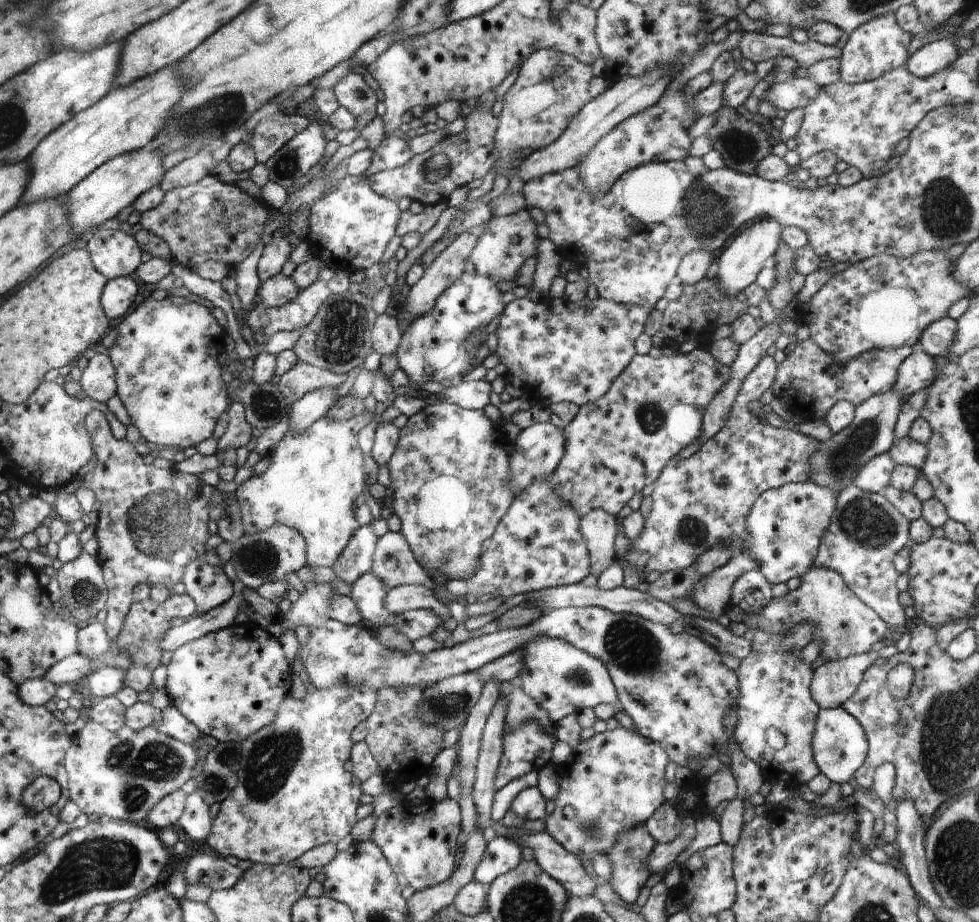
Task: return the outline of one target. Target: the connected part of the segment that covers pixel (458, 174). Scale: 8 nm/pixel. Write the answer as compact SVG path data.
M479 107L464 116L465 130L457 135L448 135L430 150L418 153L401 167L391 171L380 171L369 176L372 190L380 196L398 202L401 198L424 205L448 201L448 197L458 186L466 186L476 178L484 178L492 165L502 156L495 145L495 134L499 118L492 112L483 112Z

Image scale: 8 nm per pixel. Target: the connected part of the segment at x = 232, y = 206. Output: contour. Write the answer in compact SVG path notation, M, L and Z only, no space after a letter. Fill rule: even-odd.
M212 174L204 176L194 184L169 190L156 208L141 213L139 222L144 229L166 241L173 254L172 258L176 259L180 265L194 269L203 262L218 261L229 268L235 268L252 254L258 242L261 241L260 236L264 232L268 216L270 216L268 210L256 198L248 196L244 191L244 204L242 204L242 192L238 190L238 186L224 184Z

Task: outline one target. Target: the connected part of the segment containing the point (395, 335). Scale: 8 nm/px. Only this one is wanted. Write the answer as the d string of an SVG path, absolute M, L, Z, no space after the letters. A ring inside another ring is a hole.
M386 313L375 318L370 334L373 350L381 354L381 356L396 354L403 335L399 329L398 320Z

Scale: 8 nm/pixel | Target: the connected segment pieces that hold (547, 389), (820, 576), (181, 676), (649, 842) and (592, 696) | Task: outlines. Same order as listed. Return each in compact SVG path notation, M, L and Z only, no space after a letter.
M600 296L592 300L584 297L580 302L564 298L560 304L556 300L552 302L550 297L536 302L528 297L516 297L500 315L495 332L500 363L506 366L510 380L516 376L526 385L534 386L545 404L569 402L581 407L589 402L595 403L608 392L614 379L634 358L636 339L644 332L651 310L644 305L617 303Z
M812 566L801 576L797 589L783 597L771 601L751 620L751 624L776 633L778 630L790 631L803 623L813 626L813 639L820 643L820 652L824 662L839 661L852 655L868 653L870 648L888 633L888 625L872 608L864 604L844 582L844 579L833 570Z
M261 626L244 628L229 627L205 634L191 640L172 652L172 659L166 666L166 689L170 704L174 705L202 734L208 734L221 742L240 741L250 738L261 728L275 720L280 703L290 694L290 666L277 638Z
M642 824L635 829L629 830L628 833L620 833L617 843L612 847L612 850L606 855L612 863L613 875L610 884L618 896L626 902L626 904L634 904L640 891L643 890L644 884L650 874L645 870L645 860L648 855L654 850L657 842L654 837L646 830Z
M538 635L518 650L523 656L523 667L519 676L522 688L531 699L539 702L549 712L554 724L570 713L577 713L583 708L594 708L600 703L620 709L618 693L602 660L569 642L544 635Z

